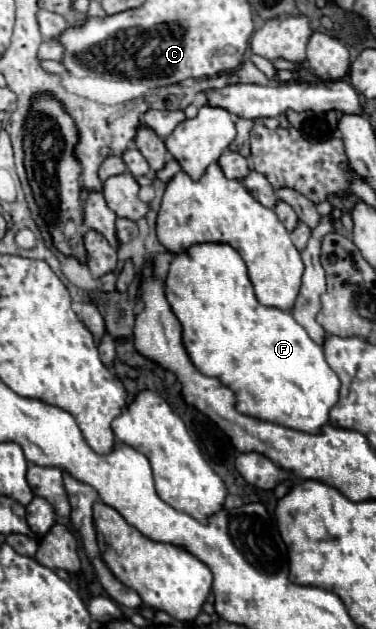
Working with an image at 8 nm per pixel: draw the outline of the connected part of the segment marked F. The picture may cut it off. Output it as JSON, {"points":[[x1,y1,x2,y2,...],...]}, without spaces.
{"points":[[201,243,175,255,165,279,165,297,183,327,183,345,193,365,233,389,239,413,305,433,321,433,321,427,329,423,331,407,339,401,341,381,327,365,323,349,311,341,289,311,269,309,257,301,247,267,233,247]]}

